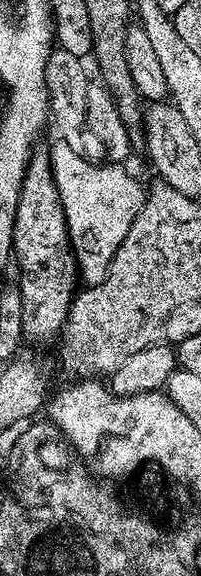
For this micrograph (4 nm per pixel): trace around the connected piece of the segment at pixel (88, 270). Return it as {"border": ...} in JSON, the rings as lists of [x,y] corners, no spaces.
{"border":[[[55,141],[48,153],[54,183],[60,192],[60,204],[64,208],[66,227],[70,237],[70,249],[78,263],[80,278],[86,286],[95,286],[104,280],[114,259],[116,248],[124,244],[132,220],[140,212],[144,201],[144,186],[141,186],[122,164],[99,164],[81,158],[66,142]]]}

